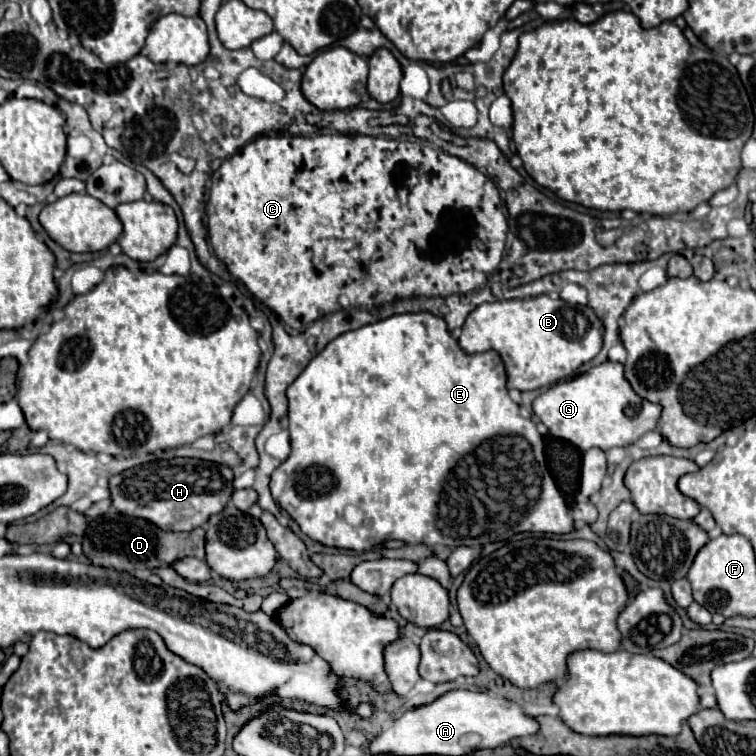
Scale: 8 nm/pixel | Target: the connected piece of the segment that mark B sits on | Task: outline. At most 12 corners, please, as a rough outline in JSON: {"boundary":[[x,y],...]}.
{"boundary":[[478,305],[458,339],[498,351],[508,389],[570,377],[602,347],[590,307]]}

